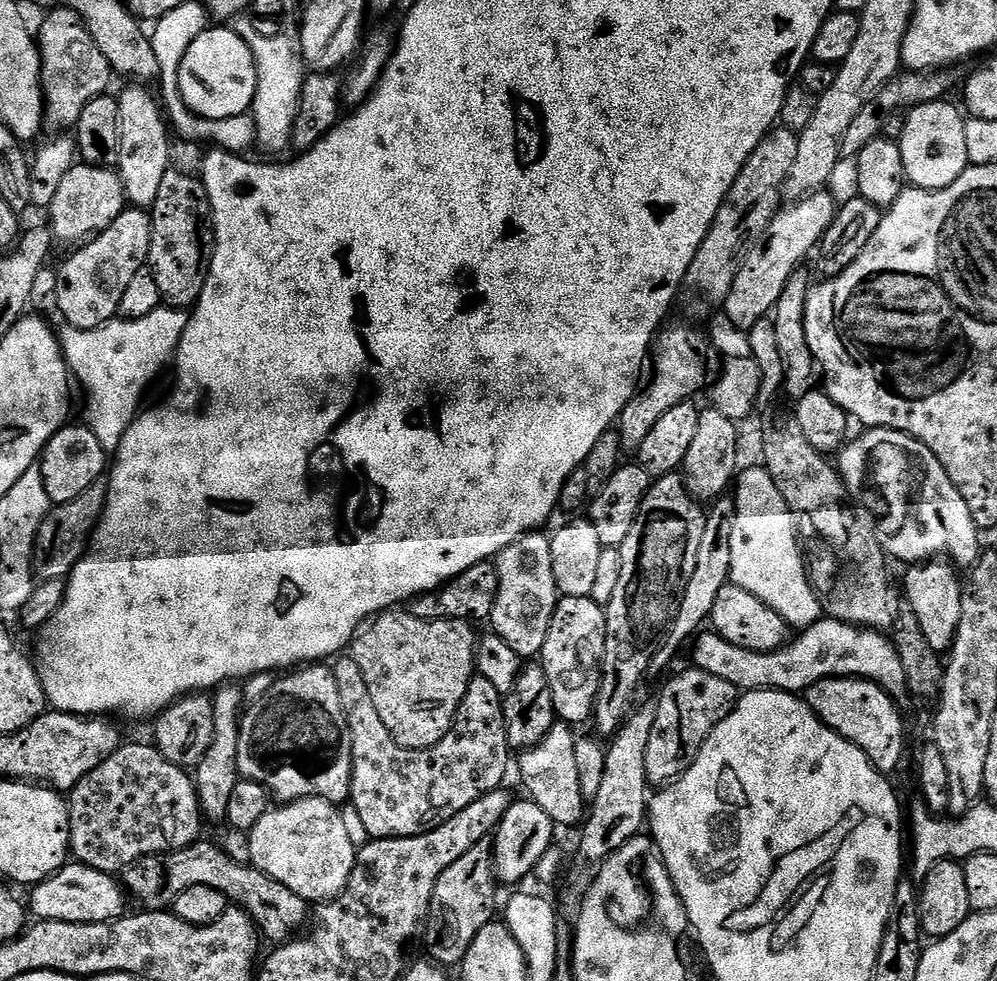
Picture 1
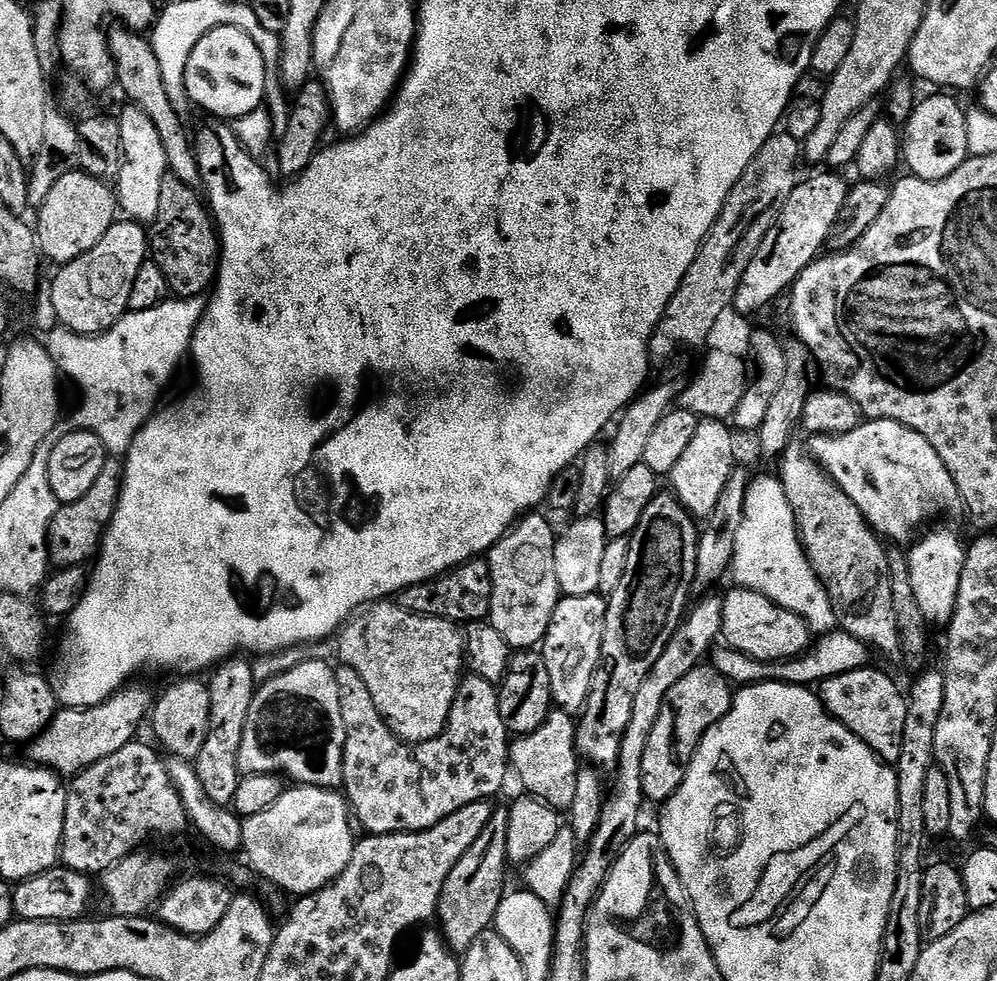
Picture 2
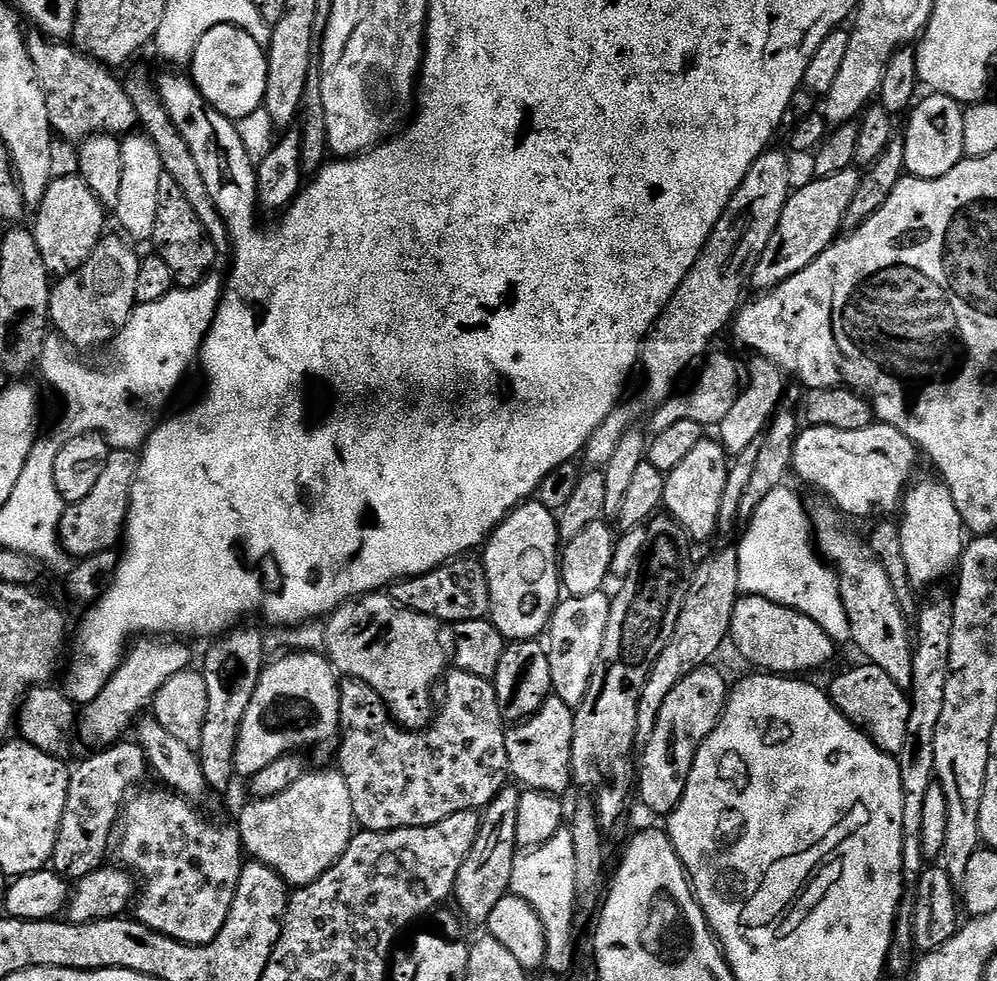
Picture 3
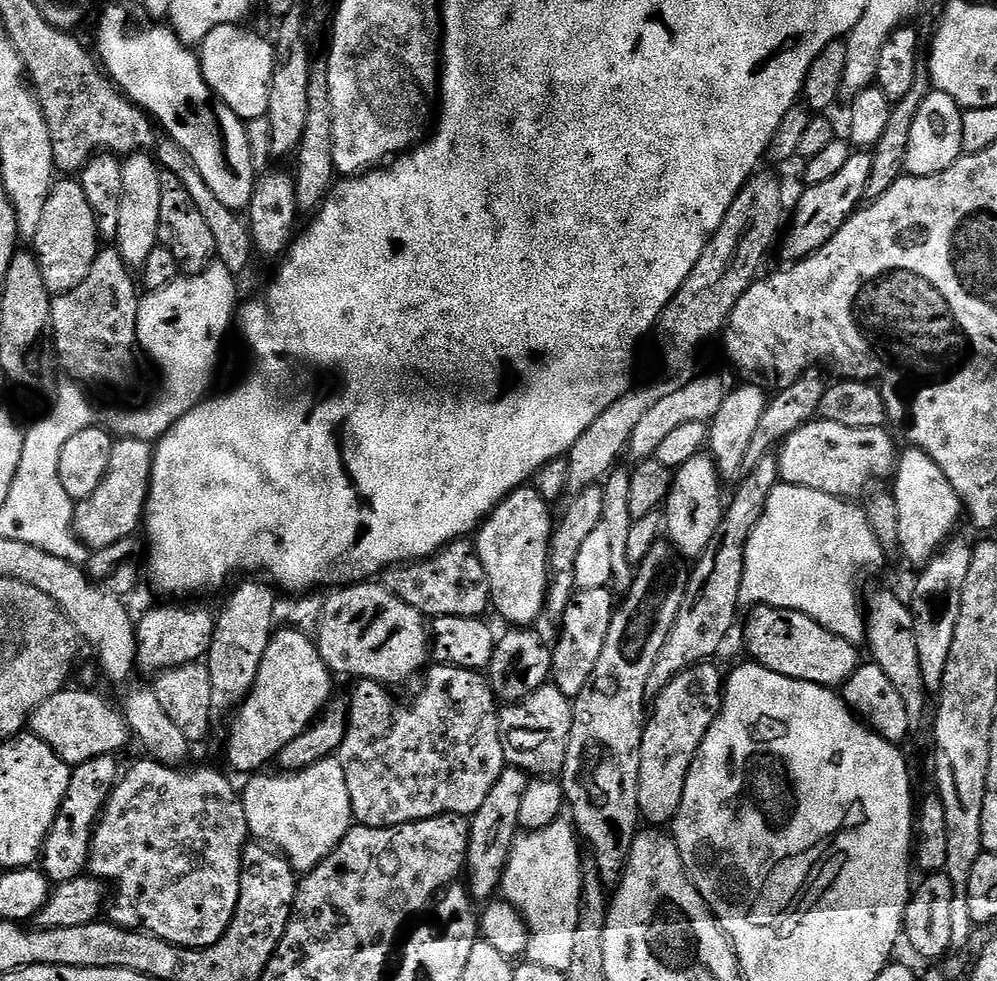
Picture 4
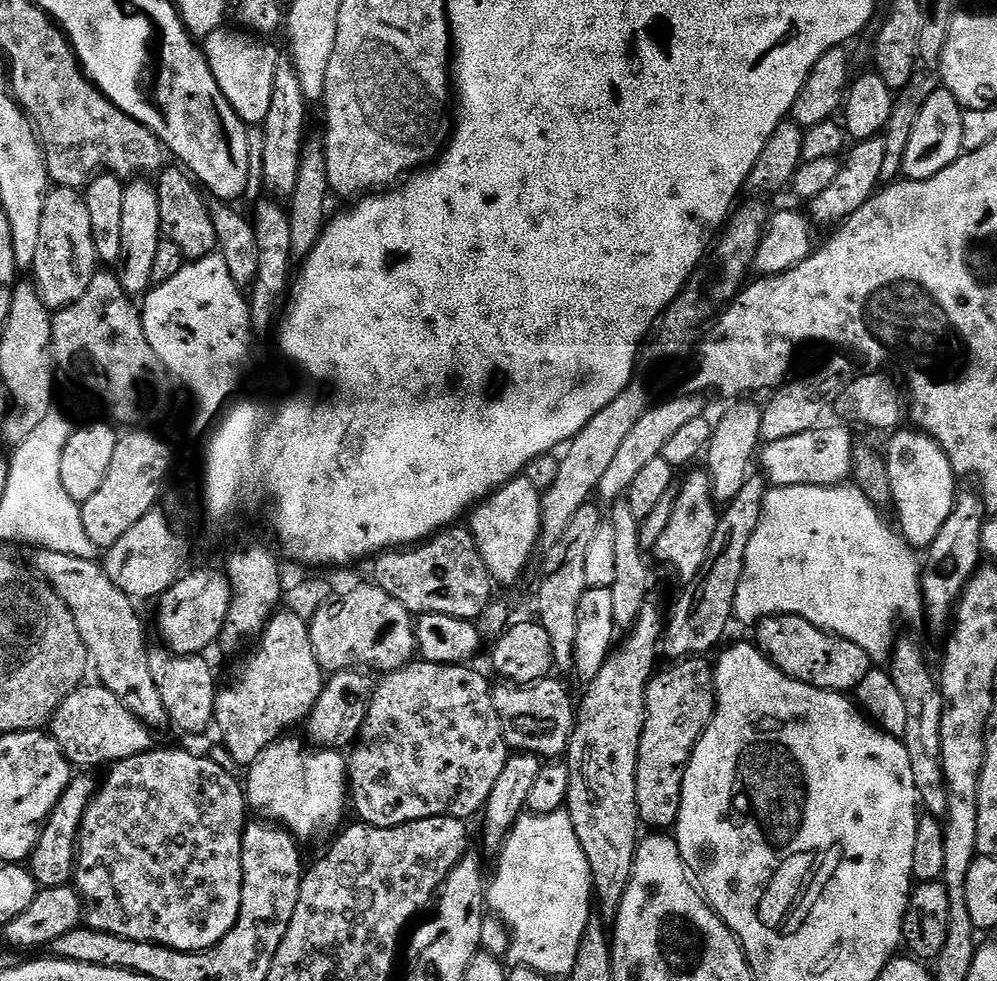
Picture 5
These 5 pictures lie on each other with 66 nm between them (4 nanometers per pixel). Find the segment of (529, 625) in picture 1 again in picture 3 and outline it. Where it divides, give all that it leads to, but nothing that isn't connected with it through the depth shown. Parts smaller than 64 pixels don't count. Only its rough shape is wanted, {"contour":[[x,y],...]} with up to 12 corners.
{"contour":[[529,498],[482,563],[505,641],[545,635],[562,599],[557,513]]}

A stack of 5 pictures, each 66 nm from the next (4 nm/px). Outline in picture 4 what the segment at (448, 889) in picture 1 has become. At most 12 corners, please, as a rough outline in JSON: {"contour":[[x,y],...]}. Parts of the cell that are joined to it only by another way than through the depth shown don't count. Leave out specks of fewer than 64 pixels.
{"contour":[[505,767],[470,817],[466,887],[488,902],[521,831],[529,777]]}

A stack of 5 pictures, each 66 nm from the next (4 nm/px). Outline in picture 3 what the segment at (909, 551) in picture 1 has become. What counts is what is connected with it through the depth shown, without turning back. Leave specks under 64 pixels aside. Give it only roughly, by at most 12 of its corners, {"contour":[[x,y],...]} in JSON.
{"contour":[[808,426],[792,472],[841,513],[892,514],[918,449],[894,426]]}

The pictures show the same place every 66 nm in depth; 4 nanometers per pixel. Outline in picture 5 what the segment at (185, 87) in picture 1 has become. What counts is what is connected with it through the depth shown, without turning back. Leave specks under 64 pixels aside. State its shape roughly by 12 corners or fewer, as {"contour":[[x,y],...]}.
{"contour":[[228,26],[202,51],[245,125],[270,114],[282,57]]}

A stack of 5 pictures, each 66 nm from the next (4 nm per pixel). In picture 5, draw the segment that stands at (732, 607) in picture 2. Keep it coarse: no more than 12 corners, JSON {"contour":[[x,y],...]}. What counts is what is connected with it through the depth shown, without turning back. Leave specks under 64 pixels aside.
{"contour":[[765,616],[756,647],[782,674],[851,693],[874,668],[801,616]]}

